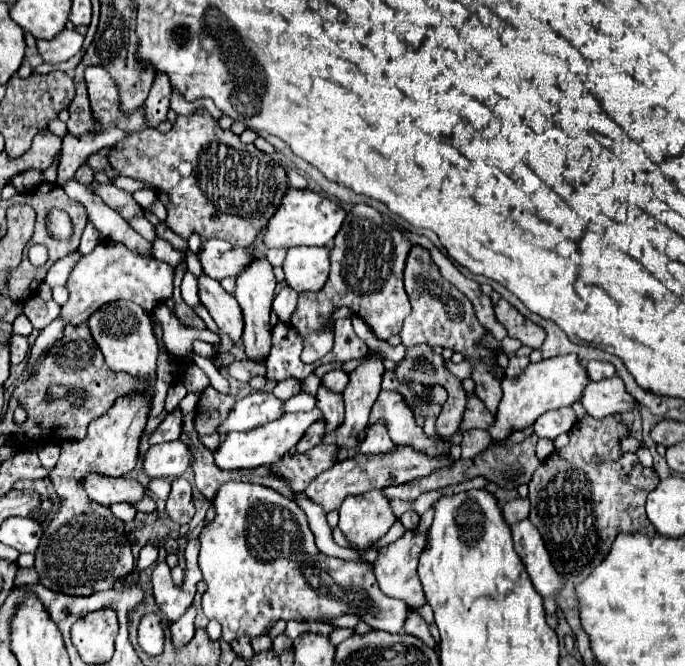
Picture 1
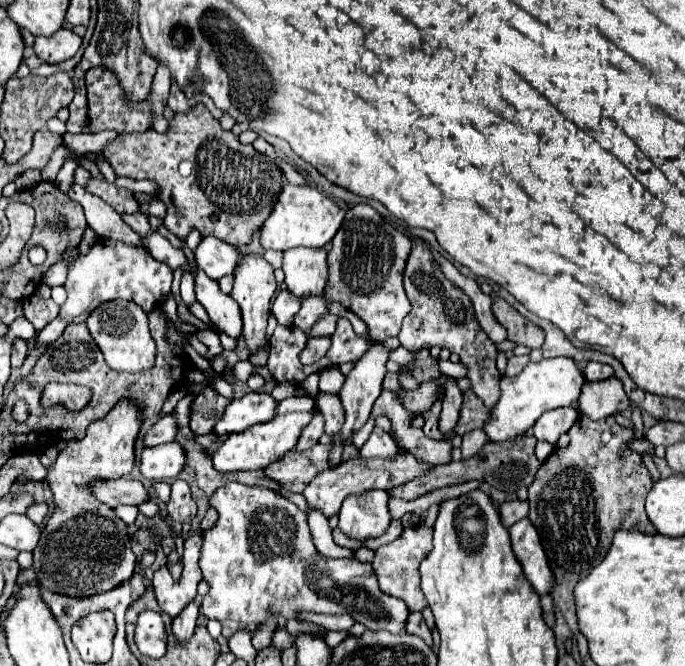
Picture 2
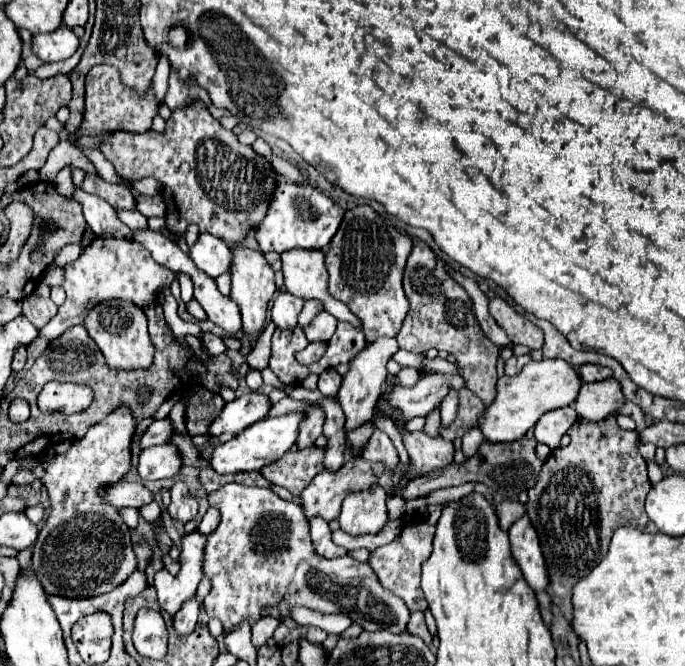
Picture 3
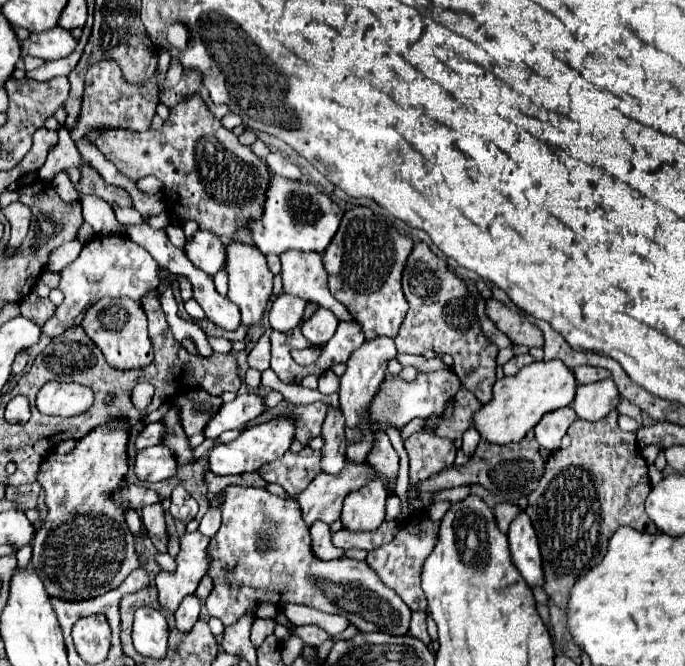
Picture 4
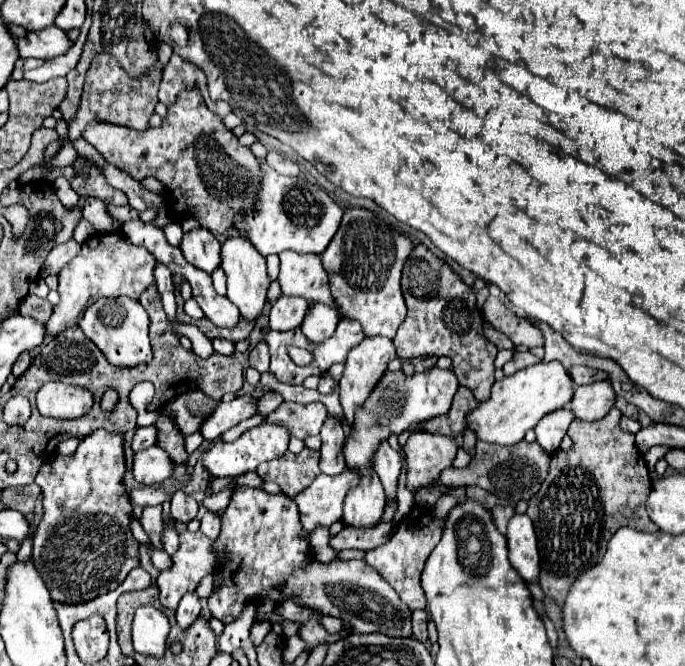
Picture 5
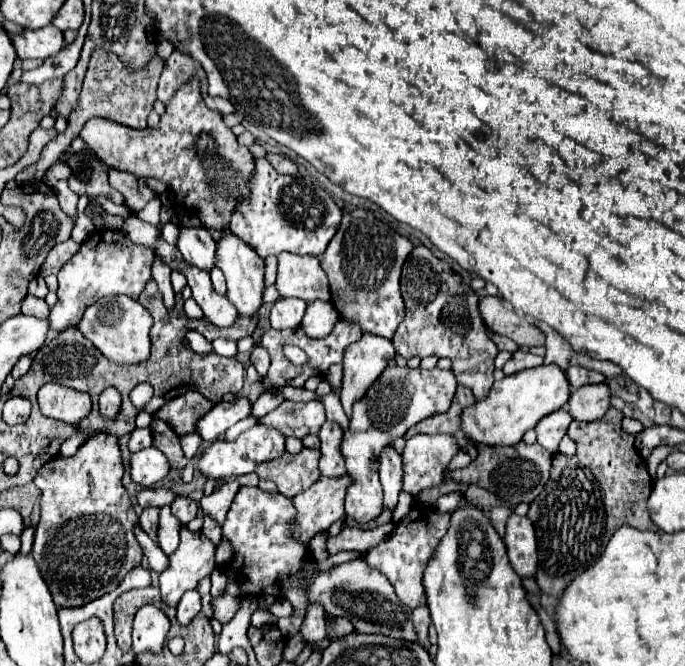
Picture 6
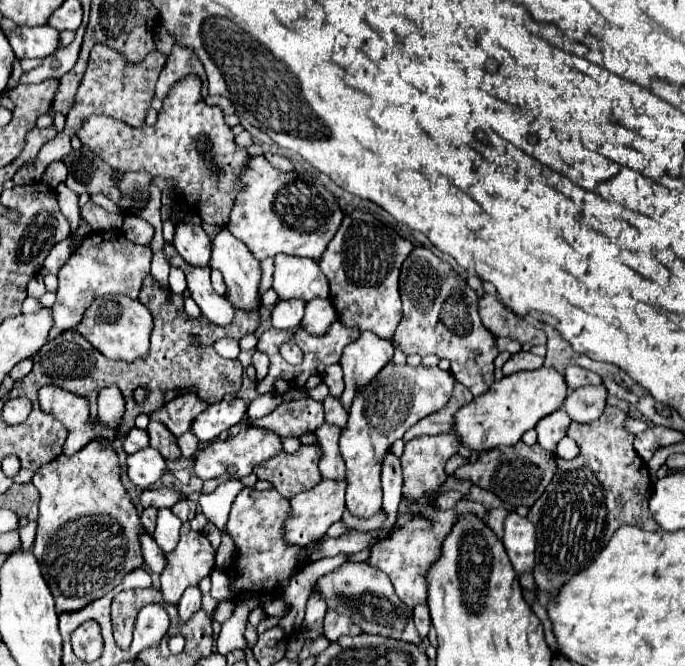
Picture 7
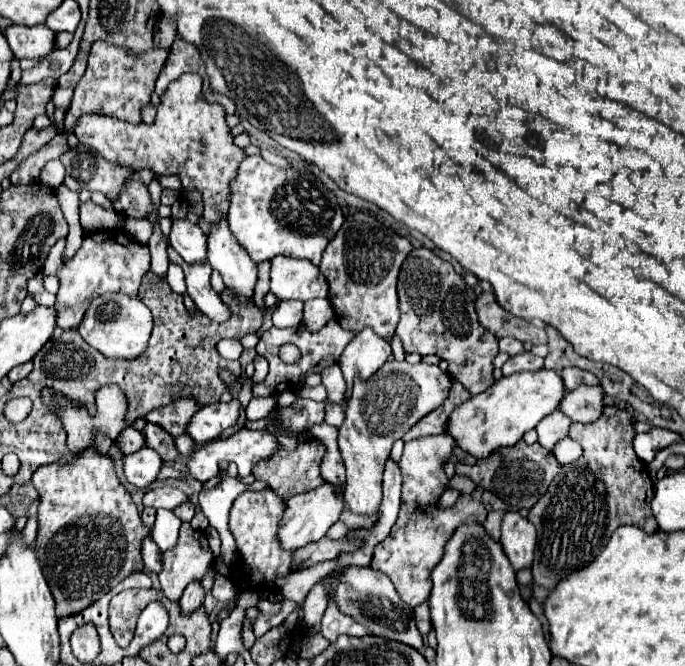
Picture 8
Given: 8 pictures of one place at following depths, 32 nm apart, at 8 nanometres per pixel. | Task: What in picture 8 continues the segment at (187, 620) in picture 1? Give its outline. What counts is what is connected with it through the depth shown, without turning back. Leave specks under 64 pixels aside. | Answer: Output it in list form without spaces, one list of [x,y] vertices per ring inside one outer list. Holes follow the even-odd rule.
[[[200,582],[188,584],[188,588],[184,590],[184,594],[182,594],[182,598],[180,598],[180,608],[182,608],[182,612],[188,614],[188,612],[194,612],[196,608],[200,608],[202,602],[204,602],[204,596],[206,596],[206,590],[202,588]]]

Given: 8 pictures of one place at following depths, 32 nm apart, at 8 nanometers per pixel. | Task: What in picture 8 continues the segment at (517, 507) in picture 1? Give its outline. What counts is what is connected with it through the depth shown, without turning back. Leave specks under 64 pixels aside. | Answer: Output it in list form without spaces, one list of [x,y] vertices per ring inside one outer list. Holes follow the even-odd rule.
[[[494,510],[494,512],[490,512],[488,518],[482,522],[486,534],[488,534],[492,540],[496,540],[496,542],[498,542],[498,538],[500,538],[500,520],[502,520],[502,516],[504,516],[502,510]]]

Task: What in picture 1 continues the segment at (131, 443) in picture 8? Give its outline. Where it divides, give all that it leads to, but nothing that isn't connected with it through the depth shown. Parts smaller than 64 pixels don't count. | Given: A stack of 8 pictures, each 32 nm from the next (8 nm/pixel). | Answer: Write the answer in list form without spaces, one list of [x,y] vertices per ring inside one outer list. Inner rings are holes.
[[[170,412],[170,414],[158,424],[158,428],[150,434],[148,442],[154,446],[154,444],[162,444],[162,442],[178,440],[178,436],[180,436],[180,428],[182,428],[180,412]]]

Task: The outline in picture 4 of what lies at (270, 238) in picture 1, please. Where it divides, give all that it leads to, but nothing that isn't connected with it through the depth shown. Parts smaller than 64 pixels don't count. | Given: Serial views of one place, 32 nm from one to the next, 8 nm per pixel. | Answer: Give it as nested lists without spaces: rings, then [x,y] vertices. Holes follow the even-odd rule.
[[[270,172],[266,192],[264,192],[264,212],[258,220],[248,222],[248,230],[252,232],[252,240],[256,248],[266,254],[280,254],[286,250],[300,252],[324,252],[336,234],[344,210],[330,200],[324,192],[320,192],[312,184],[300,184],[300,180],[290,180]]]

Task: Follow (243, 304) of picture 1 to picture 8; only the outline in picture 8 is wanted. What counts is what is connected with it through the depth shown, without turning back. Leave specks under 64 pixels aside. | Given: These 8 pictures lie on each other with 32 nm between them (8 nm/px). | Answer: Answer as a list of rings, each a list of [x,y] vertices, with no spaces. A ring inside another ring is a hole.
[[[222,216],[220,220],[210,224],[208,232],[208,262],[214,270],[218,270],[226,282],[226,286],[234,288],[242,300],[252,298],[256,284],[256,262],[248,260],[248,254],[242,252],[240,244],[232,236],[228,228],[228,220]]]

